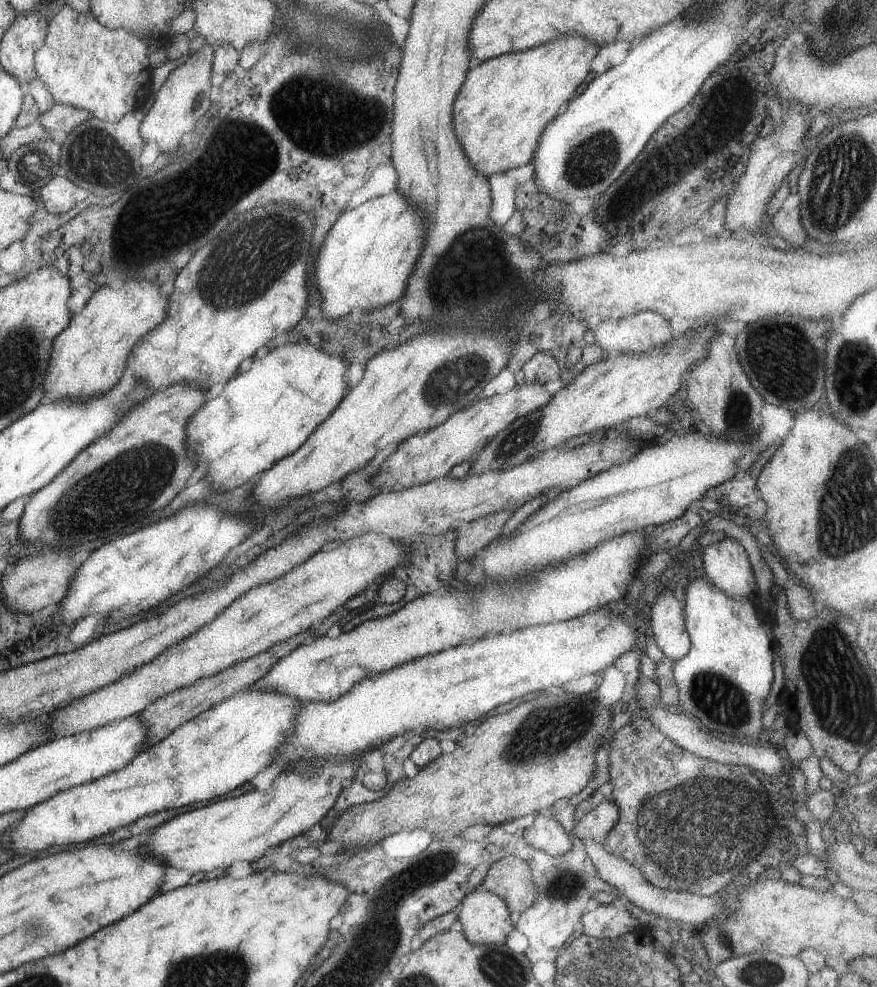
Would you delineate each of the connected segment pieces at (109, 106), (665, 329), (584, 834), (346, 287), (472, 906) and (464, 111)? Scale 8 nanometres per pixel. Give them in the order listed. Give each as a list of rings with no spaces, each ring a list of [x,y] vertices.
[[[63,4],[59,12],[48,20],[43,44],[35,52],[36,76],[47,87],[55,104],[83,109],[90,112],[96,119],[105,122],[117,122],[143,100],[143,84],[149,82],[151,70],[147,61],[148,47],[165,44],[166,38],[176,33],[186,33],[192,28],[193,23],[194,10],[191,7],[184,8],[181,14],[169,21],[165,35],[143,37],[138,33],[127,32],[124,28],[109,30],[90,11],[78,13],[70,6]]]
[[[651,311],[625,313],[620,319],[601,319],[592,332],[595,344],[609,352],[644,353],[657,345],[665,344],[671,337],[667,319]]]
[[[597,797],[591,811],[584,814],[574,824],[569,835],[577,840],[583,840],[583,838],[603,839],[609,832],[609,829],[613,828],[613,825],[616,823],[617,813],[618,808],[613,801]]]
[[[395,189],[341,212],[325,233],[314,262],[313,280],[318,290],[323,318],[329,321],[344,320],[349,316],[355,317],[356,310],[361,310],[362,314],[368,313],[399,300],[418,252],[422,252],[425,229],[422,213]]]
[[[473,890],[461,899],[461,910],[456,920],[461,923],[463,936],[474,945],[503,945],[506,936],[513,930],[514,923],[509,920],[506,904],[497,895],[485,890]]]
[[[563,35],[521,52],[502,54],[468,69],[452,104],[452,129],[473,170],[488,179],[491,174],[523,166],[532,160],[542,128],[567,104],[575,88],[587,78],[589,63],[599,47],[573,35]]]

